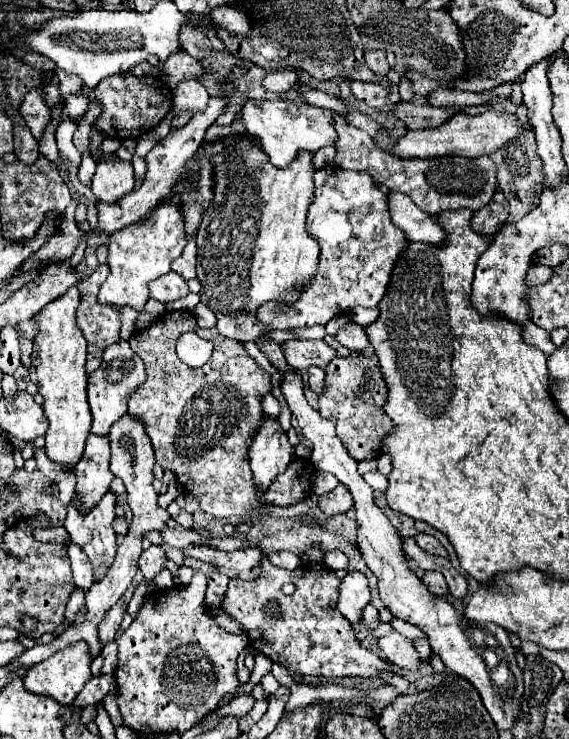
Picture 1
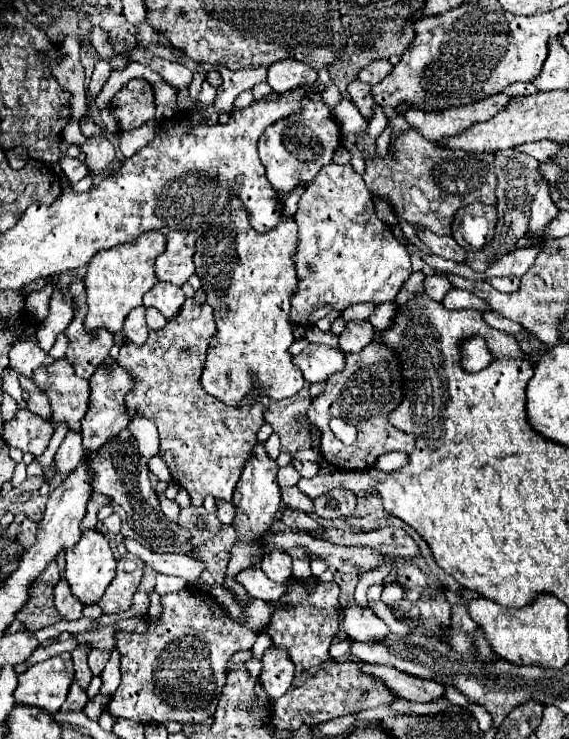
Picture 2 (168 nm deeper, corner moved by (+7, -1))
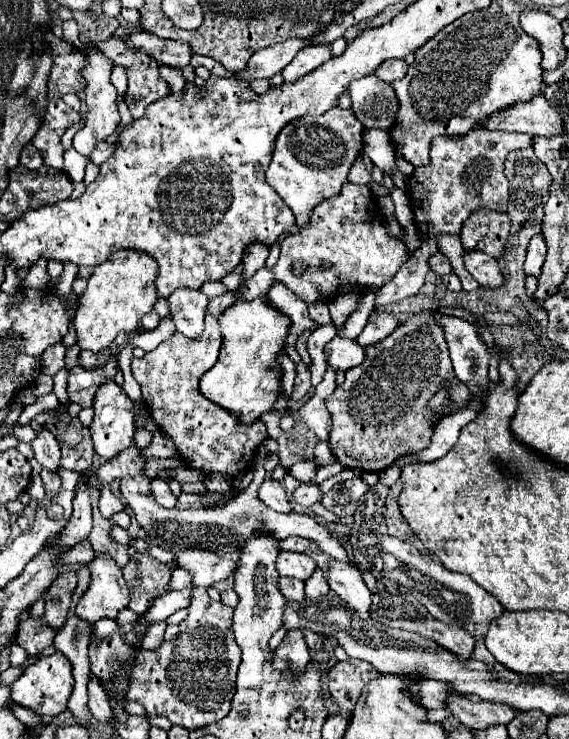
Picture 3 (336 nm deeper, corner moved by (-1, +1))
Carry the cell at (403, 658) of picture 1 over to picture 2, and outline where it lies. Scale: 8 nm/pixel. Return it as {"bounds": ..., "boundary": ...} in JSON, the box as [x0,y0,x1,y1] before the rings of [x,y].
{"bounds":[343,601,389,643],"boundary":[[[347,601],[343,609],[343,631],[355,641],[365,643],[385,643],[389,635],[389,627],[371,611],[361,609],[355,601]]]}

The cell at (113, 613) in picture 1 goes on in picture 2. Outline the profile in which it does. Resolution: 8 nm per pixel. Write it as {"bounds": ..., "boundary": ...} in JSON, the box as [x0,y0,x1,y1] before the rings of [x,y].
{"bounds":[97,553,143,615],"boundary":[[[127,553],[125,557],[119,559],[117,577],[113,579],[113,583],[107,587],[105,595],[97,603],[105,615],[123,613],[131,607],[133,595],[135,595],[135,591],[141,583],[141,577],[143,577],[141,569],[143,569],[141,559],[137,559],[131,553]]]}

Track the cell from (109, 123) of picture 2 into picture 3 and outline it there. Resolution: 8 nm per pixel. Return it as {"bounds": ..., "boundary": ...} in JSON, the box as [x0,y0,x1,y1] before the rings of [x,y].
{"bounds":[91,141,116,165],"boundary":[[[99,141],[97,143],[97,149],[91,153],[91,161],[95,163],[95,165],[101,165],[107,157],[111,157],[113,155],[113,151],[111,149],[115,149],[116,143],[114,143],[114,146],[111,147],[109,143],[105,143],[105,141]]]}

